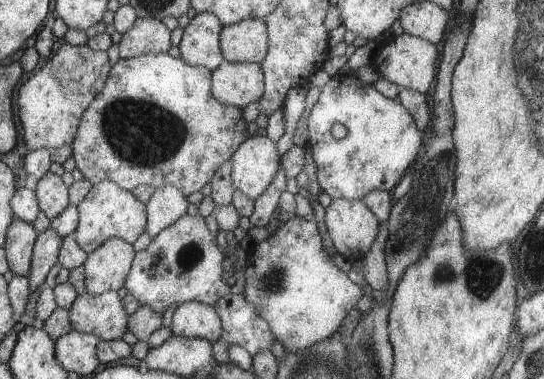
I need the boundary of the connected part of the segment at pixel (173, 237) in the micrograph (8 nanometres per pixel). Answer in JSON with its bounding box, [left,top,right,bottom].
[126,215,229,314]

